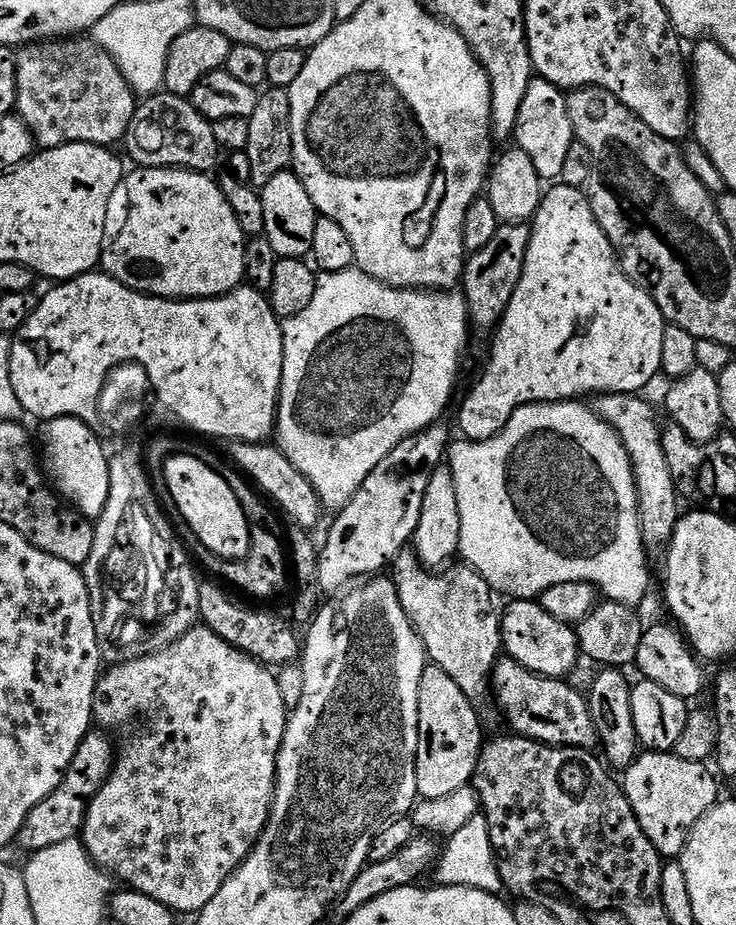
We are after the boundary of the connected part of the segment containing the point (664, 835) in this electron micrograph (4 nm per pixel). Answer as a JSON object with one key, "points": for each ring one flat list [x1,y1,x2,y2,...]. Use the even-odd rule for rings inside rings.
{"points":[[651,750,641,751,636,761,628,765,623,773,622,791,653,844,660,846,663,840,669,840,679,845,685,839,686,828,703,816,710,802,717,799,716,780,704,767,703,763,684,760,672,752]]}

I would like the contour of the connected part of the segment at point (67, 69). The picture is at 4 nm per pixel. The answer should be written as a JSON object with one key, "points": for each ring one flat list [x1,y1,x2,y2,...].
{"points":[[56,42,51,45,52,49,43,56,42,53,36,52,29,60,20,60,18,64,18,106,25,117,30,118,33,125,40,124,40,128,44,132,49,132,53,136,53,141,56,142,103,142,105,145,112,146,115,140,123,141,125,139,128,130,128,120,126,118,131,117,133,110,135,110,138,100,134,95,132,88,128,84,128,79,120,72,119,66,116,65,115,60,104,51,103,48,97,46,95,43,87,42,88,44,76,44,72,45,72,42,63,48,63,43]]}

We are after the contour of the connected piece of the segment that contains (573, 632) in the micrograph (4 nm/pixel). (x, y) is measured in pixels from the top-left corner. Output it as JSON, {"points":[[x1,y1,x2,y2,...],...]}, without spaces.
{"points":[[517,600,509,603,509,605,509,608,504,612,504,616,502,612,502,619,500,620,503,651,534,675,559,678,571,677,570,674,575,670,576,663,582,660,580,637,577,629,573,625,558,622,558,618,546,614,546,610,542,610,539,603,531,600]]}

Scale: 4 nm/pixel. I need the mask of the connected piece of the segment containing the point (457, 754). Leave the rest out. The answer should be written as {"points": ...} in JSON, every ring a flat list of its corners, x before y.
{"points":[[428,666,422,674,422,682,418,686,418,726,414,741,412,771,416,773,416,791,425,800,446,798,446,794,454,794,454,790,465,787,468,779,478,772,478,761,486,743,486,735,480,729,480,716,476,713,473,697,466,693,440,668]]}

